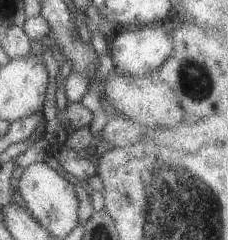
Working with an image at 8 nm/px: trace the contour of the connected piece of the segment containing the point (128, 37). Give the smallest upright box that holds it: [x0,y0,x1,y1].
[108,23,173,77]

